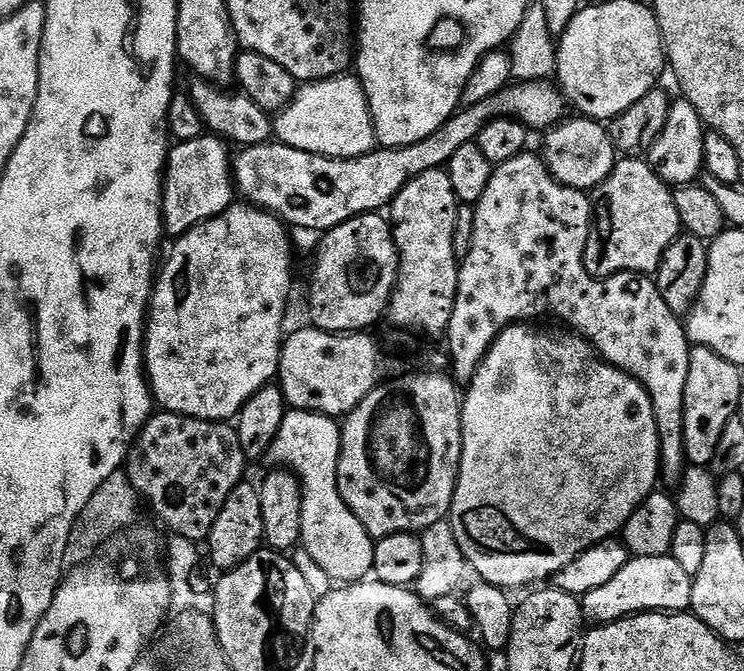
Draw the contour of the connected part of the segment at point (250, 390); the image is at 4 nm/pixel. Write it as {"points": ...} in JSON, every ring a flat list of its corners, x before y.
{"points":[[244,202,233,203,222,214,212,220,194,226,184,236,175,237,172,253,158,272,152,290,152,299,146,309,146,335,144,337,144,362,146,379,150,385,152,399,163,411,176,412,179,416,193,416,199,420,231,421,240,415,242,406,258,394,258,390,269,387,277,379,280,370,280,349,285,339,284,307,288,304,288,290,292,286,292,256,288,253,288,236,285,225,272,213,253,208]]}

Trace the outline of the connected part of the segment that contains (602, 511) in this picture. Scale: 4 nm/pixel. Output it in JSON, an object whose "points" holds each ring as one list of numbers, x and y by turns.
{"points":[[517,322,504,329,496,341,492,343,492,348,484,355,483,362,478,366,478,370,473,374,470,383,467,385,466,391,462,396,462,407,460,409,460,417,462,418,462,454,460,455,460,473,456,479,456,489,454,490,454,498,452,499,452,510,458,510,462,506,462,484,470,484,474,486,474,490,478,492,480,504,486,502,498,502,500,498,500,486,498,484,486,484,490,480,490,474,482,472,482,458,474,458,474,456,500,456,500,472,516,472,516,480,532,480,532,488,552,488,552,500,550,500,550,518,546,524,542,524,542,508,548,504,548,500,532,500,538,504,524,504,524,500,514,500,516,504,512,504,512,514,514,520,518,522,520,528,526,530,526,534,530,534,532,538,536,538,534,534,538,534,540,544,544,548,546,554,528,554,522,558,516,558,516,562,498,562,498,558,488,560,488,556,482,556,480,560,476,560,478,571,475,573,477,577,485,584,492,584,495,588,505,590,513,590,512,588,524,588,527,584,539,585,541,582,551,581,560,571,562,566,570,566,570,562,574,562,574,558,578,558,578,554,585,552,590,546,594,546,598,542,615,537,617,533,623,529,624,523,643,500,651,495,657,487,656,475,659,477,662,472,662,461,660,459,660,431,656,425,654,418,654,406,648,397,648,391,645,390,643,384,638,383,630,374,626,374,620,368,616,368,613,364,609,364,603,359,599,352,592,347,590,341,584,339,579,332,575,330,560,330,564,332,543,332,540,328,532,328,531,323]]}

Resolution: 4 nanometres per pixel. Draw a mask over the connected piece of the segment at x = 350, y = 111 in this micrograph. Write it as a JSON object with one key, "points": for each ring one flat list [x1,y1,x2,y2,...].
{"points":[[352,74,313,80,297,87,295,96,275,117,274,136,279,143,289,144,291,148,319,156,327,154,338,160,350,160,377,147,364,87]]}

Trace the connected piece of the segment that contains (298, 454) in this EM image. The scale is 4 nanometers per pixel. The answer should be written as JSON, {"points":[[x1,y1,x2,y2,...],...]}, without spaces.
{"points":[[289,409,283,418,282,426,275,435,274,442,268,447,265,463,272,464,291,472,300,483,303,494,302,530,300,531,301,547,304,547,311,558,323,568,332,581,359,583,367,579,372,572,374,562,375,539,362,526,357,516,346,506,338,490,338,458,341,454,341,425,330,416,316,412]]}

